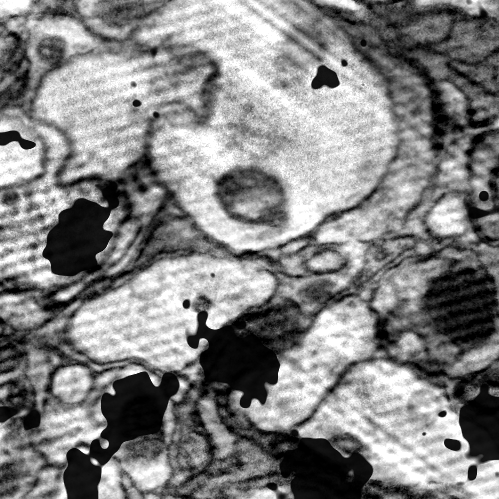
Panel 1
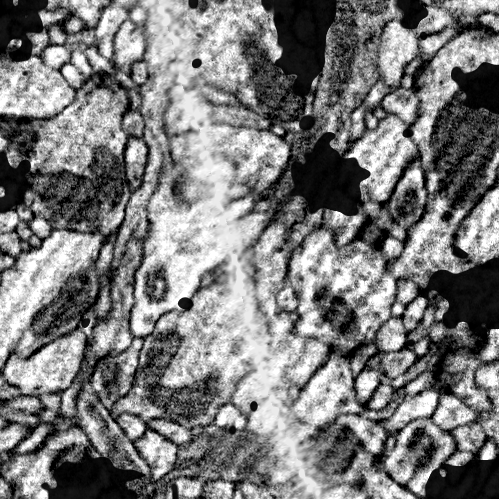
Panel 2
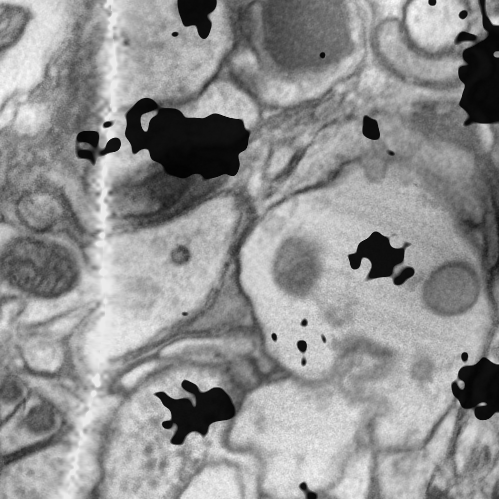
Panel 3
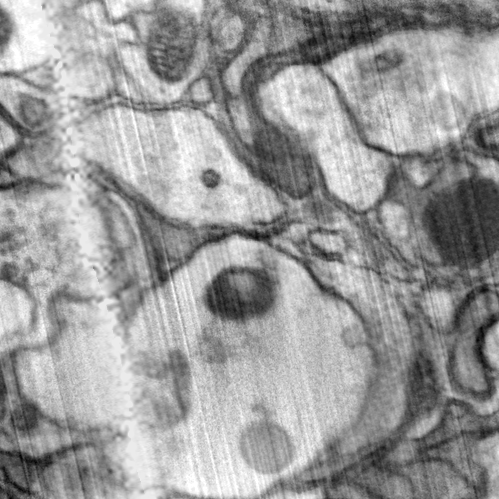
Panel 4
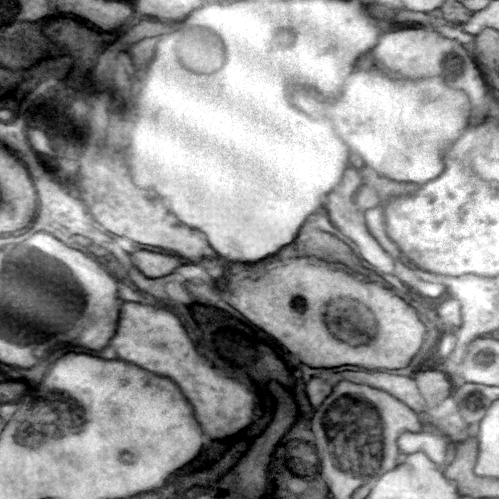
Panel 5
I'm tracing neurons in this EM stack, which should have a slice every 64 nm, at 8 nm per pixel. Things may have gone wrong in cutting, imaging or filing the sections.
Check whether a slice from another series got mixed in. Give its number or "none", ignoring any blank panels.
2

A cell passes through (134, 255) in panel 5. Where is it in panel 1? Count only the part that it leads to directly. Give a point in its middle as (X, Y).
(327, 261)

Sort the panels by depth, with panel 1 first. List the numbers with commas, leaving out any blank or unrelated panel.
1, 4, 3, 5

